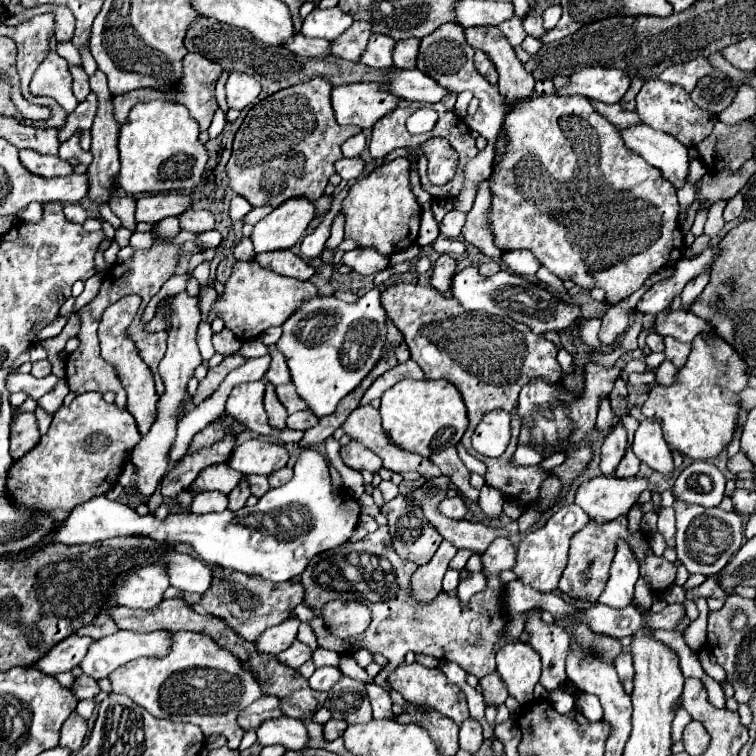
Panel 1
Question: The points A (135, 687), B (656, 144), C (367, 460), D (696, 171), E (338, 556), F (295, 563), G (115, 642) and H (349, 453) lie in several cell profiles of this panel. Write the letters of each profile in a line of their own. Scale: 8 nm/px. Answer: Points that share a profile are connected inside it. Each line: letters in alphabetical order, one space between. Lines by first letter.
A
B
C H
D
E
F
G

